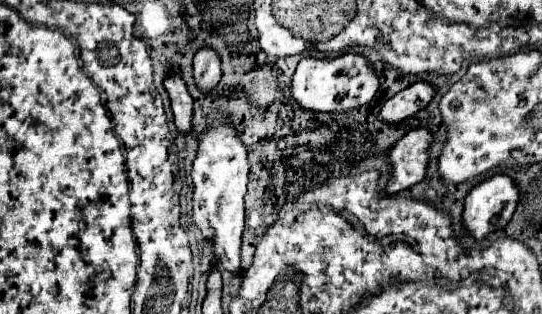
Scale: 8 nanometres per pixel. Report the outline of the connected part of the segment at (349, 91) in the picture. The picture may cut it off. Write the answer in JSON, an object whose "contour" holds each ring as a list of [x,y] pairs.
{"contour":[[[343,54],[337,58],[303,58],[291,82],[291,98],[303,110],[311,112],[349,112],[371,102],[377,90],[377,74],[359,54]]]}

